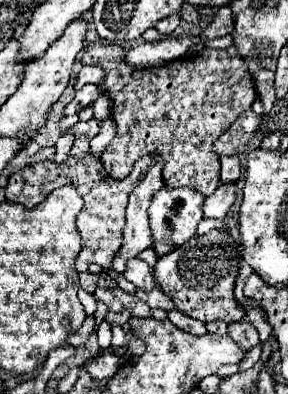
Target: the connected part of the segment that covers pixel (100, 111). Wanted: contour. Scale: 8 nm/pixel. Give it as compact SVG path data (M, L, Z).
M101 94L101 96L95 100L95 104L93 104L93 112L95 112L95 118L97 118L97 120L109 118L109 116L111 116L111 100L109 100L109 96Z

